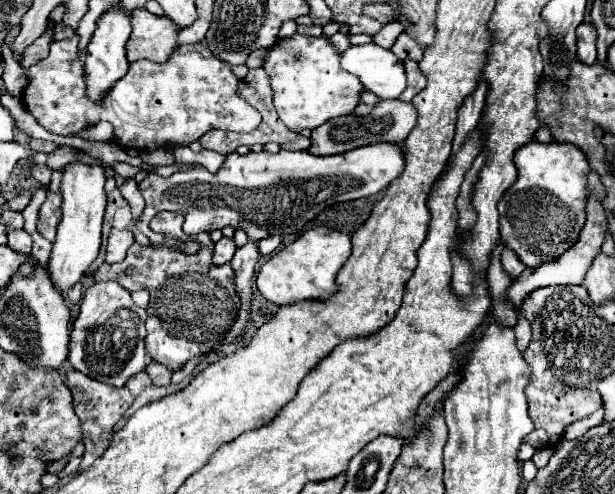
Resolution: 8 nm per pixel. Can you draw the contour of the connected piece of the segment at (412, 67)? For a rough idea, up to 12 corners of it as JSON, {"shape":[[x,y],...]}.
{"shape":[[404,60],[408,78],[406,90],[398,96],[410,102],[424,86],[426,78],[418,62]]}

